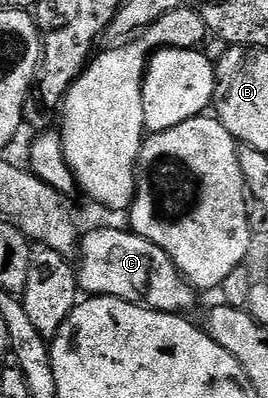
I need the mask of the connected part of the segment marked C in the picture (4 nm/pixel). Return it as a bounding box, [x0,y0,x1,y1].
[76,227,199,315]

